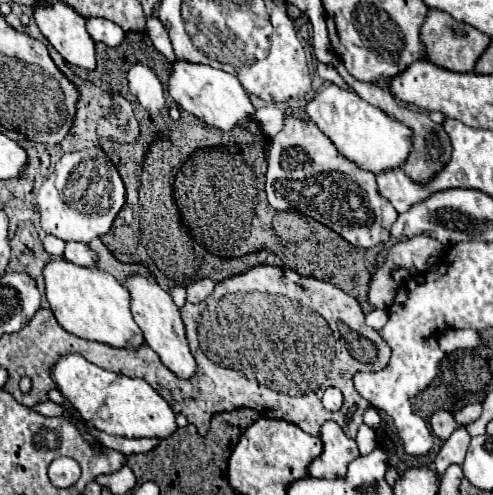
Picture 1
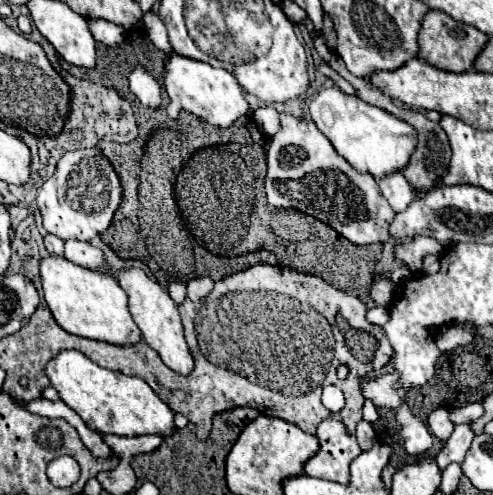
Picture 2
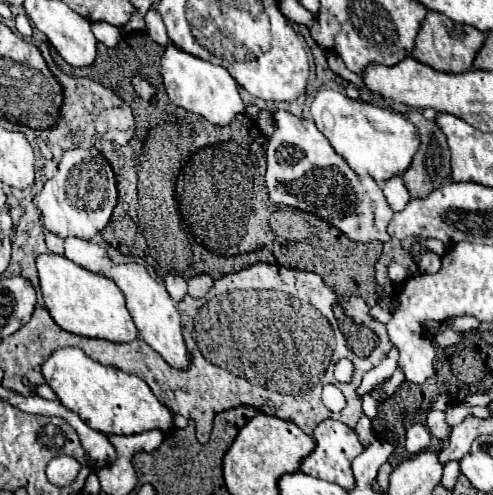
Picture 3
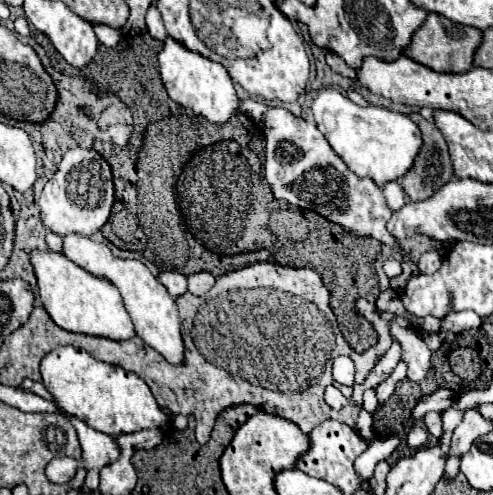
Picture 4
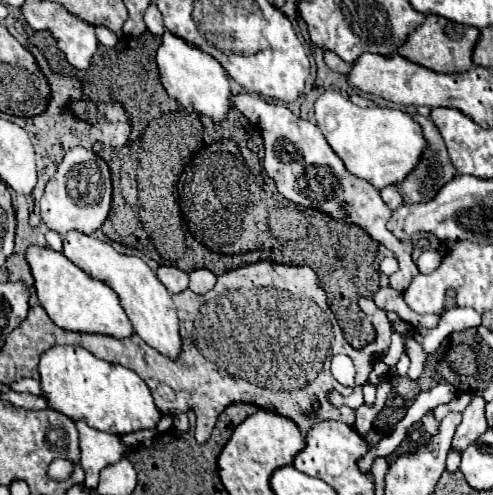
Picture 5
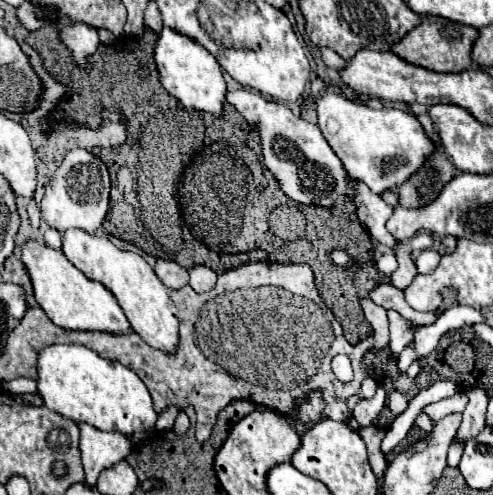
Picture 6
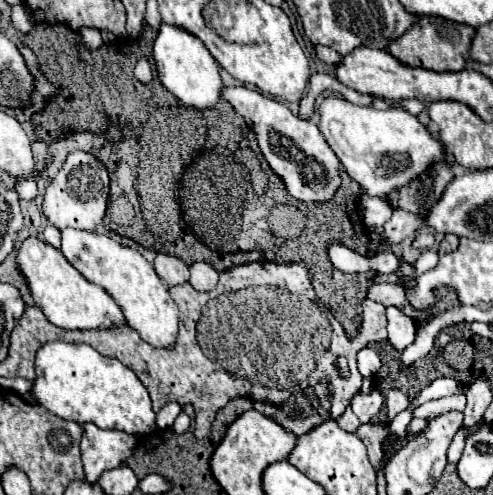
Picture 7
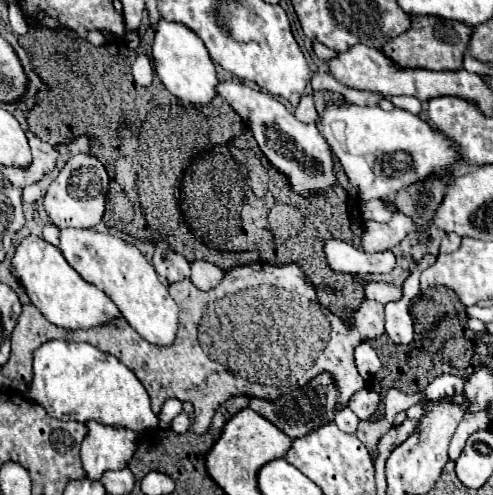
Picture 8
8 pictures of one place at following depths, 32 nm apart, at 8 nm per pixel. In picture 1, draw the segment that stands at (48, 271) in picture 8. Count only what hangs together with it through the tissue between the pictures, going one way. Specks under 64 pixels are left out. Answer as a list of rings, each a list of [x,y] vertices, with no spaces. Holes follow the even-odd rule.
[[[50,258],[42,270],[46,282],[46,300],[58,324],[80,338],[104,342],[114,348],[136,348],[144,344],[142,330],[130,314],[128,290],[108,272],[76,266],[64,258]]]

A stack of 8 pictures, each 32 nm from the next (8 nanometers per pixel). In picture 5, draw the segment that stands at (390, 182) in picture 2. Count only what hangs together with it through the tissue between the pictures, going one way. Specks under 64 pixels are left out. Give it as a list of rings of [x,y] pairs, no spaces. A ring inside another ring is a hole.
[[[388,186],[388,188],[384,188],[380,194],[382,194],[382,200],[384,200],[392,210],[396,210],[398,206],[402,206],[402,196],[400,196],[400,192],[398,192],[396,186]]]

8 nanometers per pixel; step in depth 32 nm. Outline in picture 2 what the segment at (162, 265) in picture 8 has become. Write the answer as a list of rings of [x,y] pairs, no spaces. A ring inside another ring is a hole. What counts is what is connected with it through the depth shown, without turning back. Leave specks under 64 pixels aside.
[[[170,280],[168,282],[168,294],[176,304],[182,304],[186,298],[186,284],[182,280]]]

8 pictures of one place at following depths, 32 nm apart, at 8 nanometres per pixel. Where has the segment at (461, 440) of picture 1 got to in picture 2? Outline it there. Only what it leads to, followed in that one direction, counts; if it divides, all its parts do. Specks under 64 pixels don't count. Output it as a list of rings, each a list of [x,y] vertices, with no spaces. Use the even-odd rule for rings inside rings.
[[[466,422],[466,424],[458,424],[452,432],[452,436],[448,438],[448,442],[444,444],[442,452],[436,456],[436,462],[440,464],[440,468],[446,468],[450,462],[462,462],[472,440],[474,440],[474,430],[472,430],[474,422]]]

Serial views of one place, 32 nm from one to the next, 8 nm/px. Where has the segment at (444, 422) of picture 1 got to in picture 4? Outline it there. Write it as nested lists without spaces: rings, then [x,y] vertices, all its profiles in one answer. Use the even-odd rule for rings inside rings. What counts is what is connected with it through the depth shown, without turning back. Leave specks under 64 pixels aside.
[[[428,412],[426,418],[424,418],[424,424],[426,424],[426,430],[432,434],[432,436],[440,436],[442,432],[442,420],[436,412]]]

